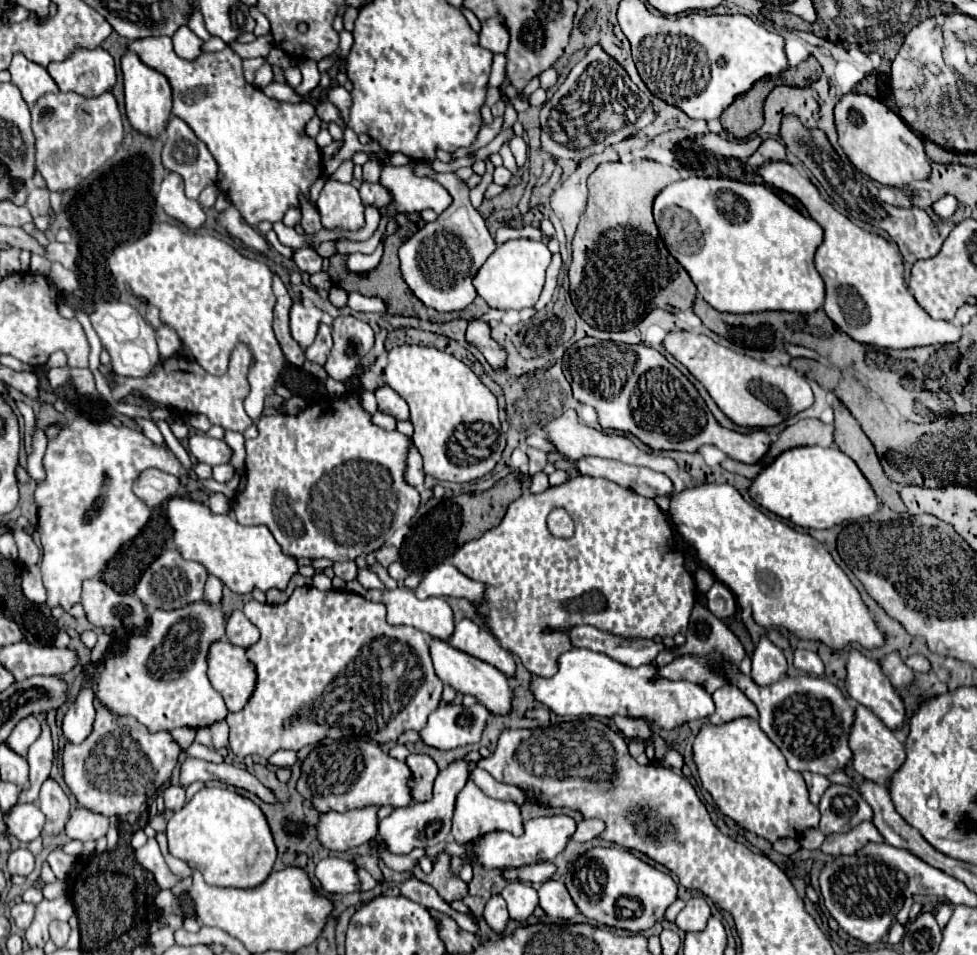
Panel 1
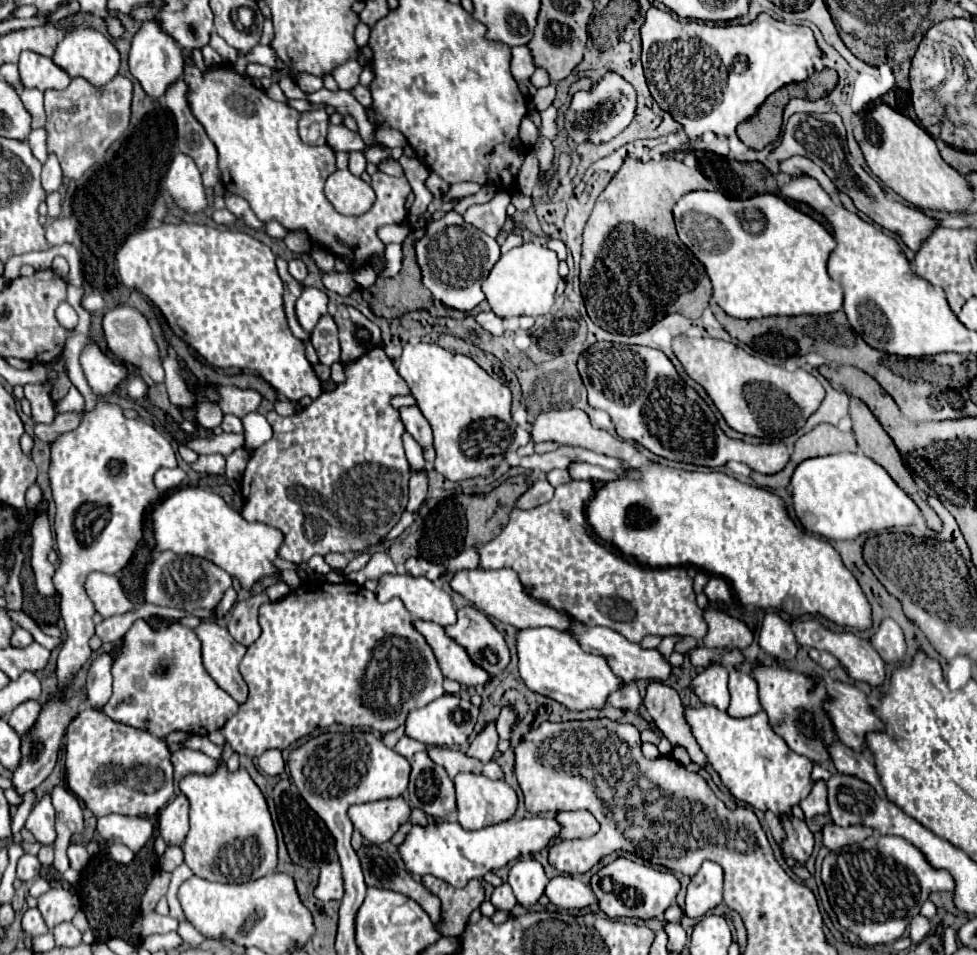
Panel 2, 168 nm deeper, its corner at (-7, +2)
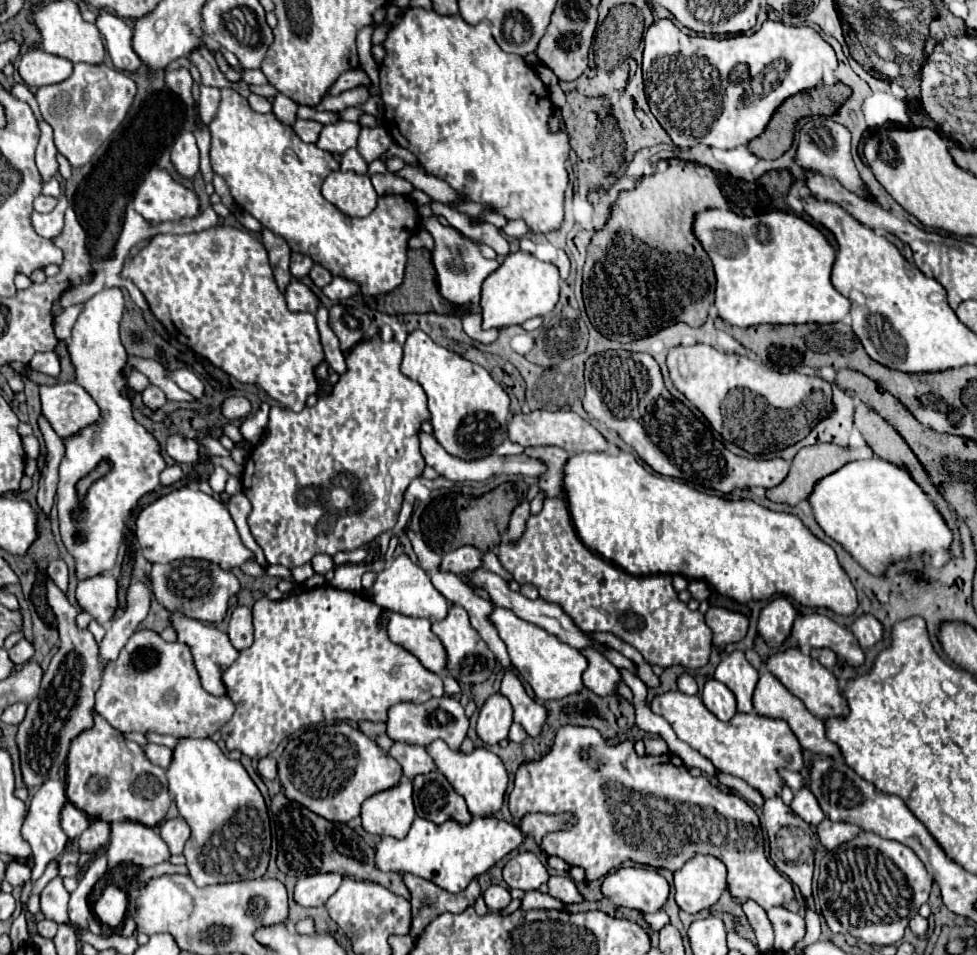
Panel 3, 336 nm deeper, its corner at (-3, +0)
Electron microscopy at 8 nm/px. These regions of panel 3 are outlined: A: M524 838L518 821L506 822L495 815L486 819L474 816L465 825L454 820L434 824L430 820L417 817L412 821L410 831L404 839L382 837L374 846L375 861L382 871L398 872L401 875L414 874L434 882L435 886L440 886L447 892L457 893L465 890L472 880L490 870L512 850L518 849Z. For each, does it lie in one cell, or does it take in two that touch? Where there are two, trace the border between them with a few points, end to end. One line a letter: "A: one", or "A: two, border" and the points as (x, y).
A: one

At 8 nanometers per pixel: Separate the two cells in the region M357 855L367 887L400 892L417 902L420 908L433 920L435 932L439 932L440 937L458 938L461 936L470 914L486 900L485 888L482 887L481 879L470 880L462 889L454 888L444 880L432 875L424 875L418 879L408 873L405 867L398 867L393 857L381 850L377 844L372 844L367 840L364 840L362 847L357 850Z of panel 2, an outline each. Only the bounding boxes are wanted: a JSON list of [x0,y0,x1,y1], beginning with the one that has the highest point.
[[357,840,439,922],[419,875,486,937]]

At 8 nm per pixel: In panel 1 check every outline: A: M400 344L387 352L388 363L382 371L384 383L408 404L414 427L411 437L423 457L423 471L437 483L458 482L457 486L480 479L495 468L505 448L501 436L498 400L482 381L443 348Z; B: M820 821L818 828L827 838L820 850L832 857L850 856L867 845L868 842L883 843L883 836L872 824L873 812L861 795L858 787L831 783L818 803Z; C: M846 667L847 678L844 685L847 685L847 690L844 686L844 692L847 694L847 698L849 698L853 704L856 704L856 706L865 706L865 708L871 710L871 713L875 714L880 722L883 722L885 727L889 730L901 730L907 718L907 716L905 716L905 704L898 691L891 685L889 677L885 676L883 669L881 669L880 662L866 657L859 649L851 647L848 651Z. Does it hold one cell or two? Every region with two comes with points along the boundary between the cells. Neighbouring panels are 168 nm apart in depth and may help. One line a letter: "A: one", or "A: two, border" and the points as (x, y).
A: one
B: two, border (871, 821), (861, 821), (845, 832), (830, 833), (827, 836)
C: one

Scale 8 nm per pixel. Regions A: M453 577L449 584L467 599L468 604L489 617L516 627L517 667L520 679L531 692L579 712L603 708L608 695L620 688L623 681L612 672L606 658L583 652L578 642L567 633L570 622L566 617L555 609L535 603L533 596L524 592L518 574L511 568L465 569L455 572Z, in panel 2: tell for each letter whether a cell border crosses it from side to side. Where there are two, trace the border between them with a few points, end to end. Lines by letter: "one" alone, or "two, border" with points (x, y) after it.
A: two, border (517, 629), (549, 626), (566, 632)

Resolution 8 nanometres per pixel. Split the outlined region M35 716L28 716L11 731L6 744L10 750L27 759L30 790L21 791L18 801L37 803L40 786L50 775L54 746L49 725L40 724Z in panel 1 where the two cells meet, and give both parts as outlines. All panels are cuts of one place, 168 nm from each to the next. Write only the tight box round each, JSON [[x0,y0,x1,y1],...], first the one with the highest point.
[[6,716,42,758],[18,724,54,803]]

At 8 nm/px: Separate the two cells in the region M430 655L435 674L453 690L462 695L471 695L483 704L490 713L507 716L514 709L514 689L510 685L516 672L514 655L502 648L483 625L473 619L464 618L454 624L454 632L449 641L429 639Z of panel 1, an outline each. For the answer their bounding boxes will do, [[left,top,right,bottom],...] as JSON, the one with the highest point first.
[[448,618,515,679],[429,637,514,716]]

